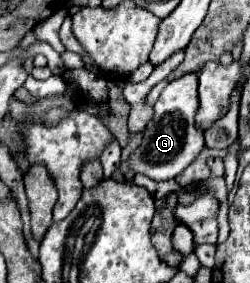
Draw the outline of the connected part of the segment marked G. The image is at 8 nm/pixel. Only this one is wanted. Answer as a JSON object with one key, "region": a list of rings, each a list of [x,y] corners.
{"region":[[[195,74],[181,76],[163,88],[159,100],[155,102],[155,118],[147,124],[139,150],[135,150],[131,156],[131,168],[135,172],[141,172],[153,180],[169,180],[183,172],[197,158],[197,154],[205,148],[203,132],[195,130],[197,102]]]}

